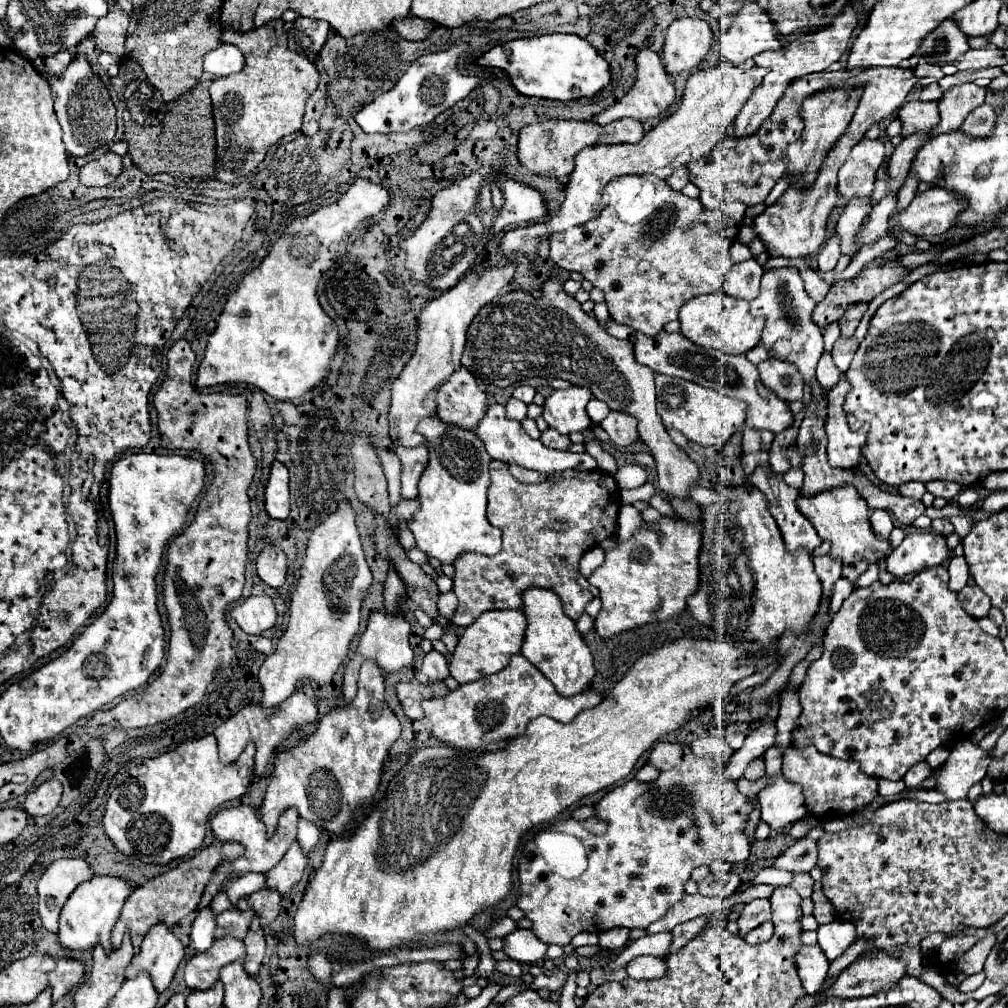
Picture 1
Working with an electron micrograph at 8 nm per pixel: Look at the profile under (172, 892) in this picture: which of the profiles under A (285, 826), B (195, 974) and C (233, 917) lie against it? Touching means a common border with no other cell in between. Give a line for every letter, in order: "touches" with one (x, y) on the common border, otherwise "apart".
A: touches (229, 860)
B: apart
C: apart

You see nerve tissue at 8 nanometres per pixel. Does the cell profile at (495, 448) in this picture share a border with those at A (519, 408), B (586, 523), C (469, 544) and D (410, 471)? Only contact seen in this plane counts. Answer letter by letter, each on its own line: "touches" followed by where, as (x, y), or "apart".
A: touches (510, 417)
B: touches (573, 469)
C: touches (483, 445)
D: apart

